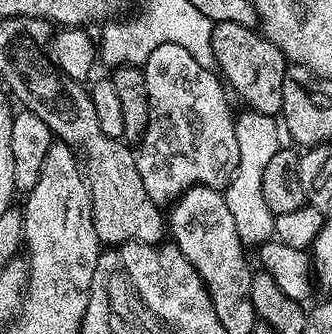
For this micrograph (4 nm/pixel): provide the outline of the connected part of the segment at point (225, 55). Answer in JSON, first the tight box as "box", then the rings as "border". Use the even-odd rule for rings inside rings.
{"box":[211,22,287,117],"border":[[[219,22],[213,25],[211,50],[214,52],[216,71],[223,77],[224,83],[233,88],[246,100],[248,107],[265,116],[276,117],[283,106],[283,74],[287,67],[285,55],[271,43],[257,28],[239,26],[239,22]]]}

